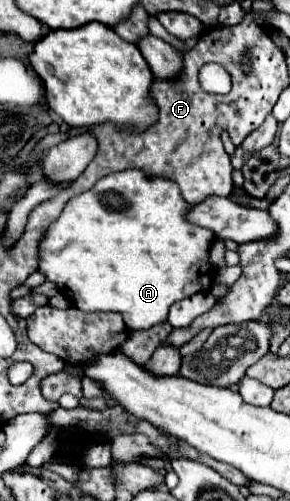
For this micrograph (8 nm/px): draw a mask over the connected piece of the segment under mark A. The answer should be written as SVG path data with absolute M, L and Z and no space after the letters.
M123 170L123 172L115 172L109 174L105 178L101 178L89 192L83 192L79 196L75 196L73 200L69 200L61 212L61 216L49 226L49 230L45 232L45 238L41 240L41 264L39 264L39 272L43 272L47 276L47 280L55 282L59 286L59 292L71 300L71 304L75 308L79 308L81 312L119 312L127 324L129 330L145 330L151 328L155 324L161 324L167 320L167 312L171 308L171 304L189 298L193 294L199 292L207 292L213 284L213 276L215 276L215 268L209 262L209 250L211 244L215 240L215 234L207 228L195 226L191 222L187 222L185 214L189 212L189 204L183 200L179 186L167 178L159 178L159 176L147 176L143 170Z

